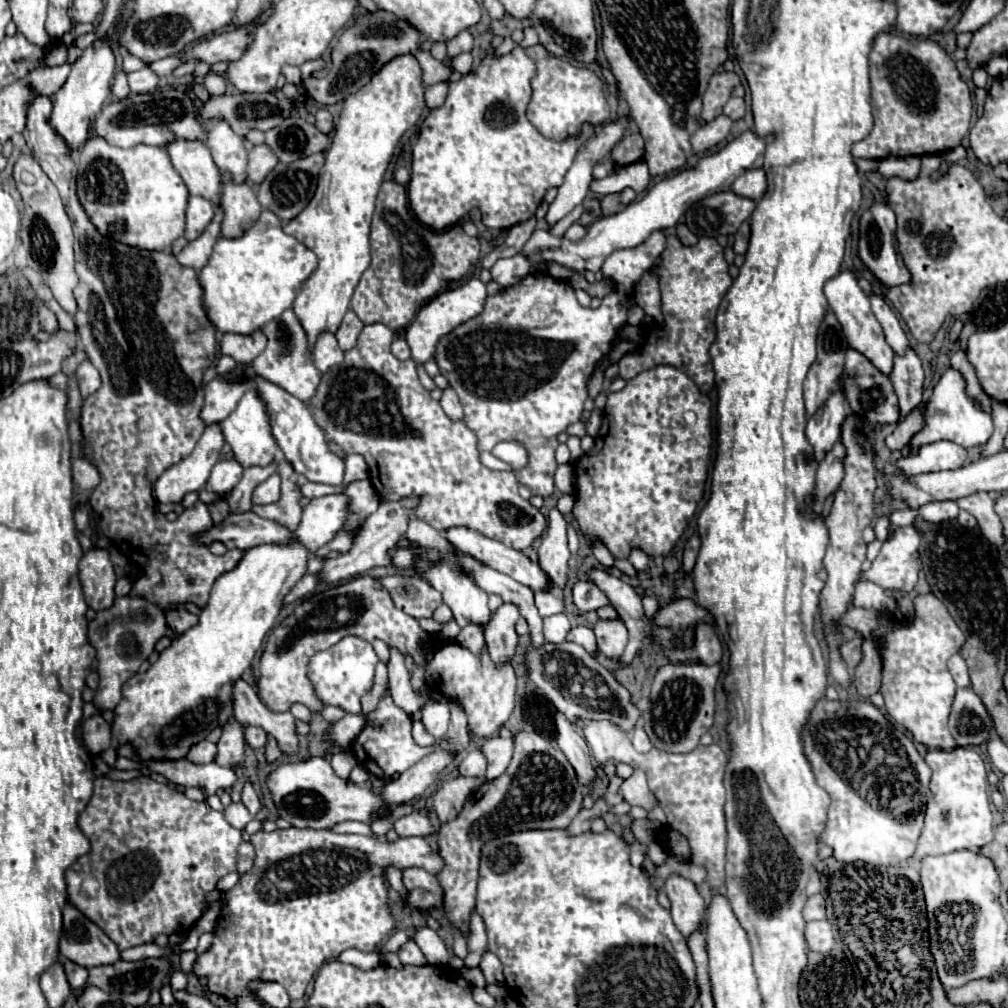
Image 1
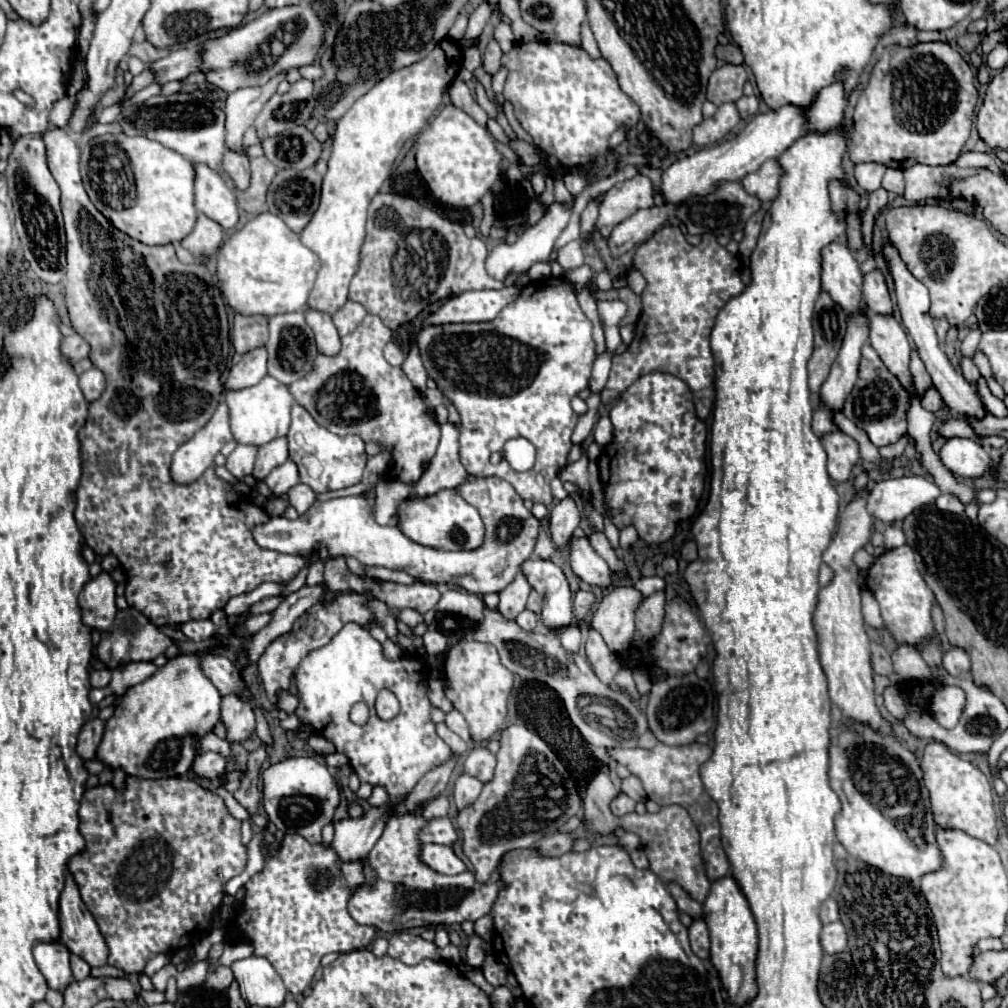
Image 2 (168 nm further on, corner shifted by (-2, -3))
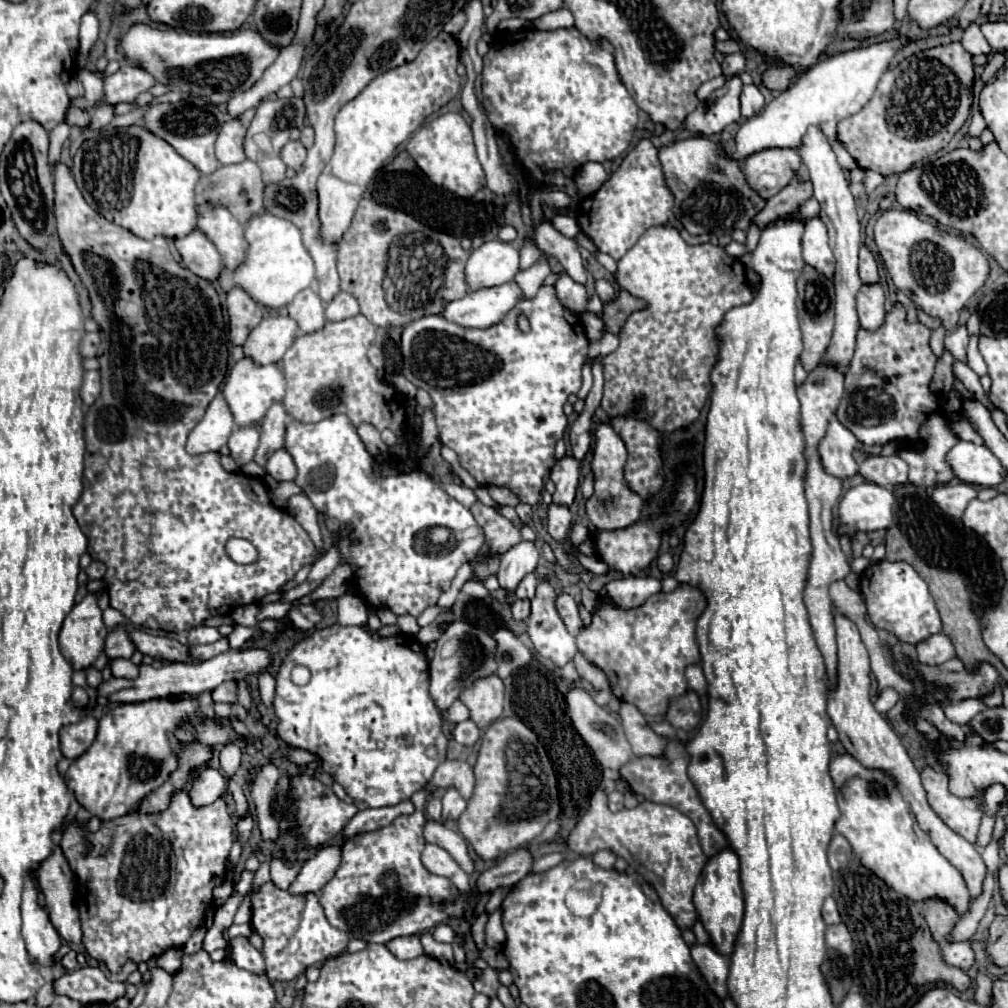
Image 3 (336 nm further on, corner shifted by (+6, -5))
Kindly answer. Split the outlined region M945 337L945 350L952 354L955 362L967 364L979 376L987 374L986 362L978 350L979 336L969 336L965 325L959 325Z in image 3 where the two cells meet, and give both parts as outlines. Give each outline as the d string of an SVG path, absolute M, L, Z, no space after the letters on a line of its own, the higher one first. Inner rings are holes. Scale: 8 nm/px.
M965 325L956 326L945 336L945 350L952 354L955 362L967 364L967 344L969 334Z
M969 336L969 344L967 344L967 367L974 370L977 375L983 376L987 374L987 365L982 358L980 350L978 350L979 336Z

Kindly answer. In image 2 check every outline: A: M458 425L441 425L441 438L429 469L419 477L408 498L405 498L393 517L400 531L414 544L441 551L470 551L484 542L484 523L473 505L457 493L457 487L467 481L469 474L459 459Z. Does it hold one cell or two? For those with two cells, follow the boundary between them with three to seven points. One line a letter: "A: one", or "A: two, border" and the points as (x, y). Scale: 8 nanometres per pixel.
A: two, border (456, 488), (441, 488), (430, 494), (409, 497)

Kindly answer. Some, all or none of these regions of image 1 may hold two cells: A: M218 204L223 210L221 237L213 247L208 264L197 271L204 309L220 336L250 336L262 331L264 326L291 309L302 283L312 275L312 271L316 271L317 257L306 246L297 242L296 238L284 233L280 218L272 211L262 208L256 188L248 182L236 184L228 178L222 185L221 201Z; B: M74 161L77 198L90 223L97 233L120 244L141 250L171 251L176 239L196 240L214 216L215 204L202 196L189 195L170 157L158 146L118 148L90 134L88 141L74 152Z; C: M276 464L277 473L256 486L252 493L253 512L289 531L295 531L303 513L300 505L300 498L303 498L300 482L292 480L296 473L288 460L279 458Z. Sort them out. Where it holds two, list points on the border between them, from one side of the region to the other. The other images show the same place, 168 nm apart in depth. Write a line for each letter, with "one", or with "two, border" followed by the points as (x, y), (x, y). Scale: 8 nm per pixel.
A: two, border (263, 209), (241, 236), (232, 239), (221, 238)
B: two, border (189, 195), (184, 210), (185, 236)
C: two, border (276, 473), (280, 479), (279, 497), (271, 503), (262, 504), (254, 508)

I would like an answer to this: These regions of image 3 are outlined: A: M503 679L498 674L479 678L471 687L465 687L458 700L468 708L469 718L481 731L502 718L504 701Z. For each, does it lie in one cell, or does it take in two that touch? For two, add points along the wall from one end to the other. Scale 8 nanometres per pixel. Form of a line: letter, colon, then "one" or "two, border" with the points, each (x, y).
A: one

